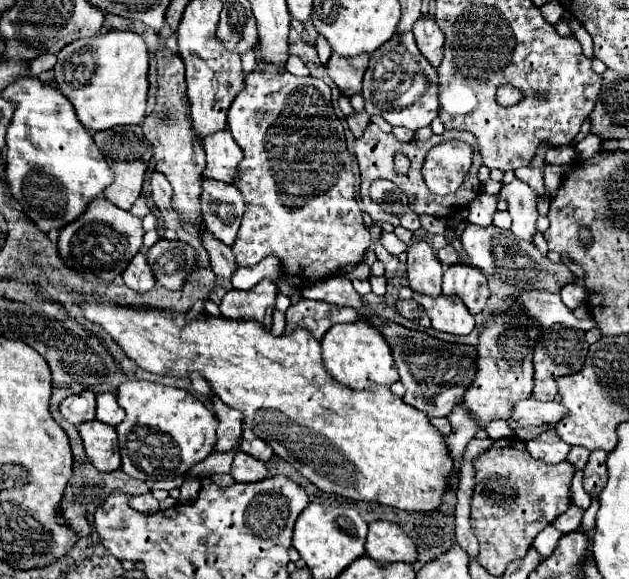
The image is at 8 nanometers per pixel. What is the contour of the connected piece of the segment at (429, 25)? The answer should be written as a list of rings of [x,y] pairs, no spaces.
[[[432,16],[420,18],[414,28],[412,28],[416,42],[418,42],[418,50],[424,54],[424,58],[438,68],[442,62],[442,46],[444,46],[444,34],[442,30],[436,26],[436,20]]]

